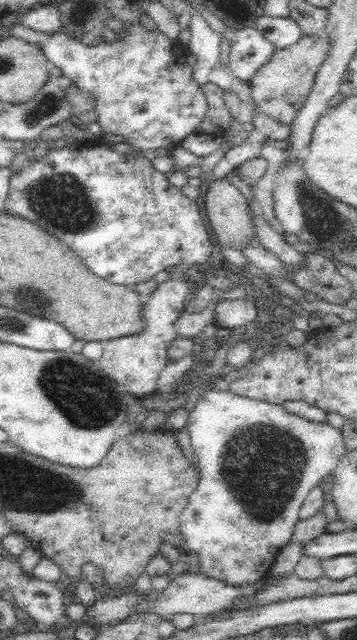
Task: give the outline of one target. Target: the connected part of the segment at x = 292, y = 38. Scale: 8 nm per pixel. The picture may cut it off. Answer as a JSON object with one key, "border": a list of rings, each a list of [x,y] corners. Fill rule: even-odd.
{"border":[[[261,16],[255,27],[277,49],[287,48],[302,37],[300,26],[289,16]]]}

